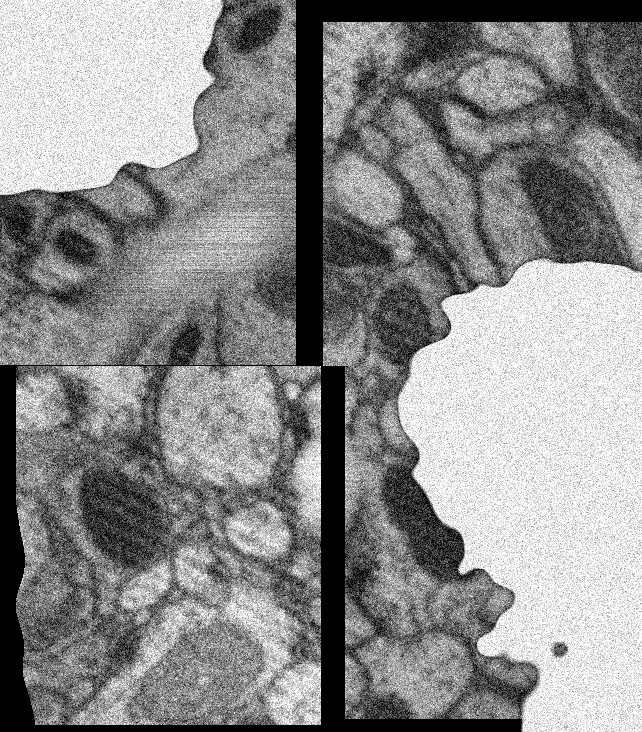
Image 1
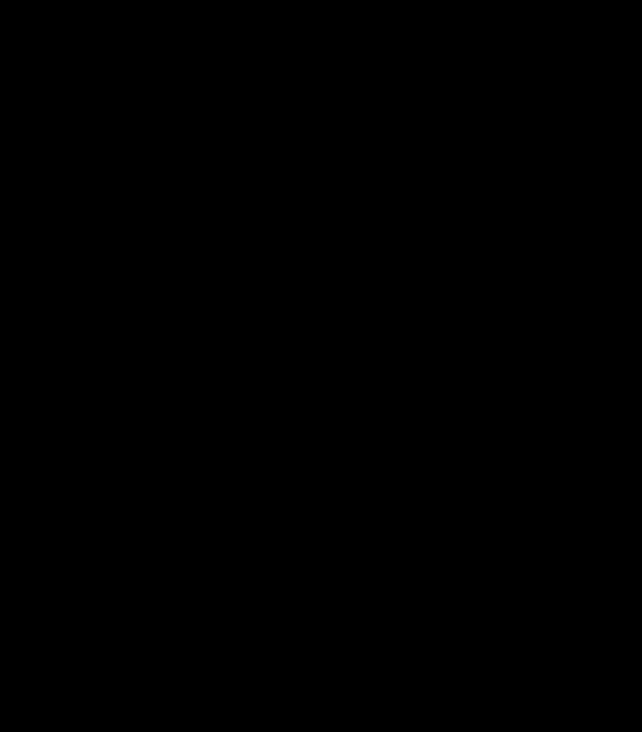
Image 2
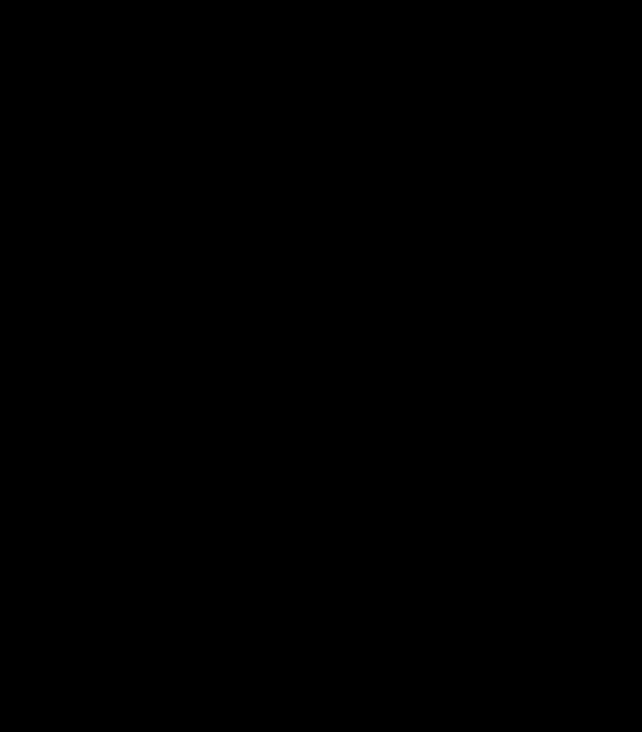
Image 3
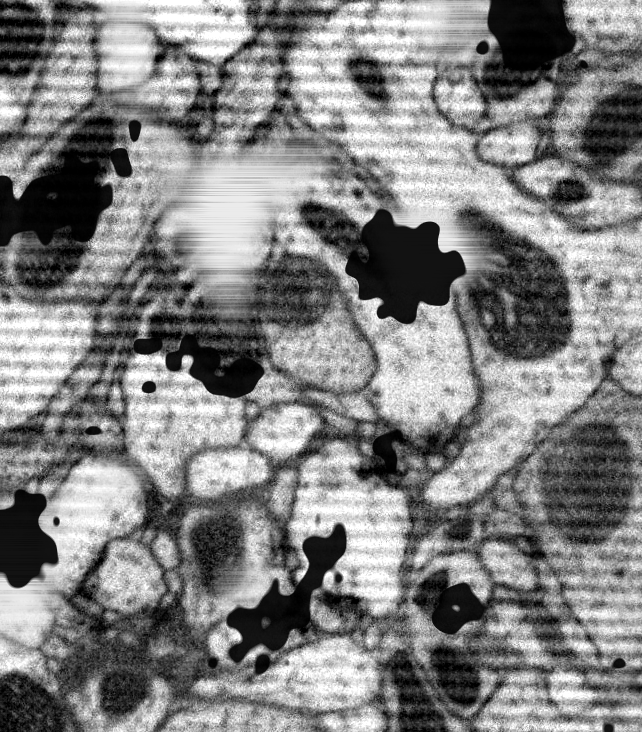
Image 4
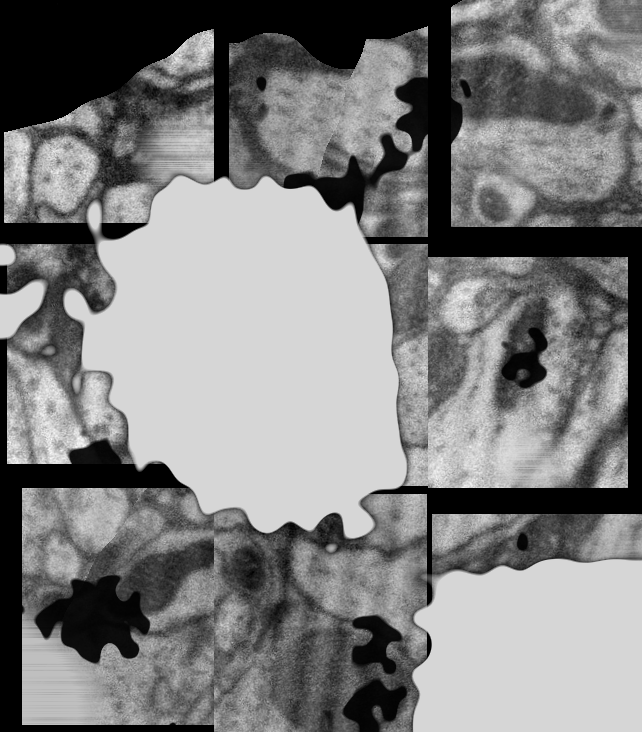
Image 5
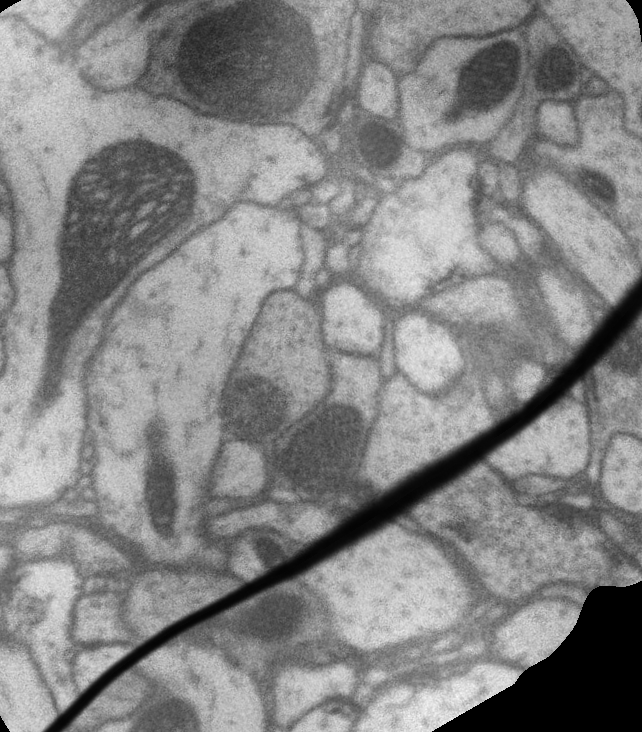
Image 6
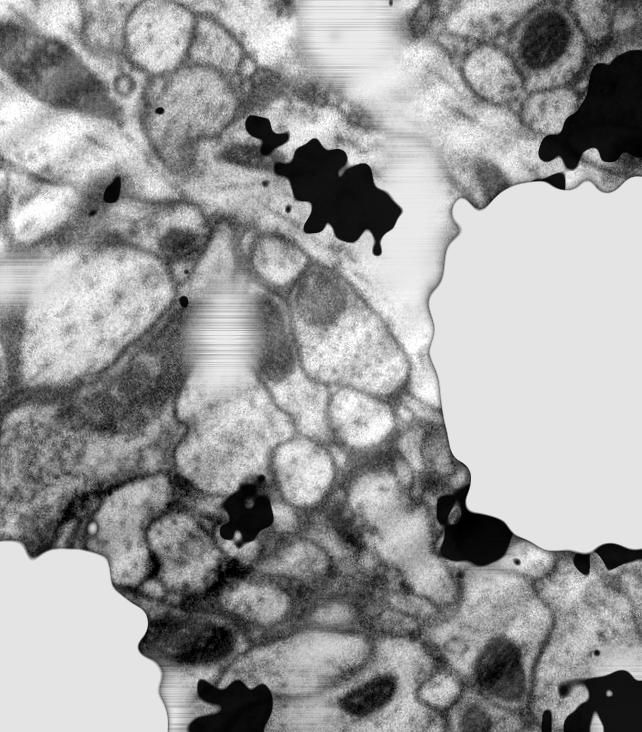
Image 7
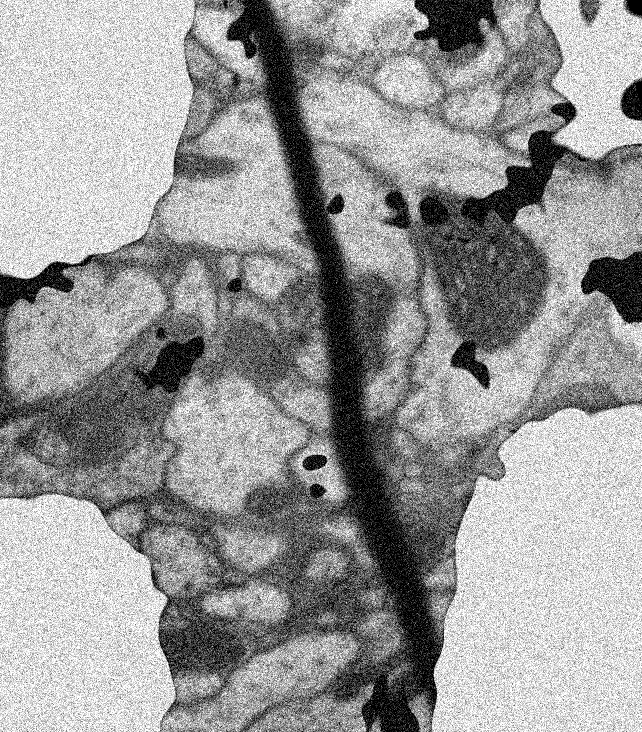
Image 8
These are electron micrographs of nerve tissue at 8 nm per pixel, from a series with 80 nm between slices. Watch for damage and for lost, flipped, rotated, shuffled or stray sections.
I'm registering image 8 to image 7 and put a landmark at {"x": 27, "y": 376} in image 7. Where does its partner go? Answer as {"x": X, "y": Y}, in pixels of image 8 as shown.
{"x": 1, "y": 407}

